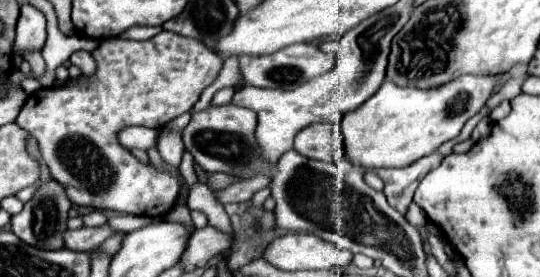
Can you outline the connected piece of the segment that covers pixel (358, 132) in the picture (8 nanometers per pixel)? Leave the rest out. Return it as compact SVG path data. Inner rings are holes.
M460 76L460 80L452 80L452 84L446 84L444 88L418 90L400 88L398 84L386 80L370 100L366 100L356 112L348 112L340 124L350 164L354 164L356 168L402 168L422 156L432 154L442 142L452 140L460 134L464 124L482 110L484 102L490 98L498 82L498 76Z

